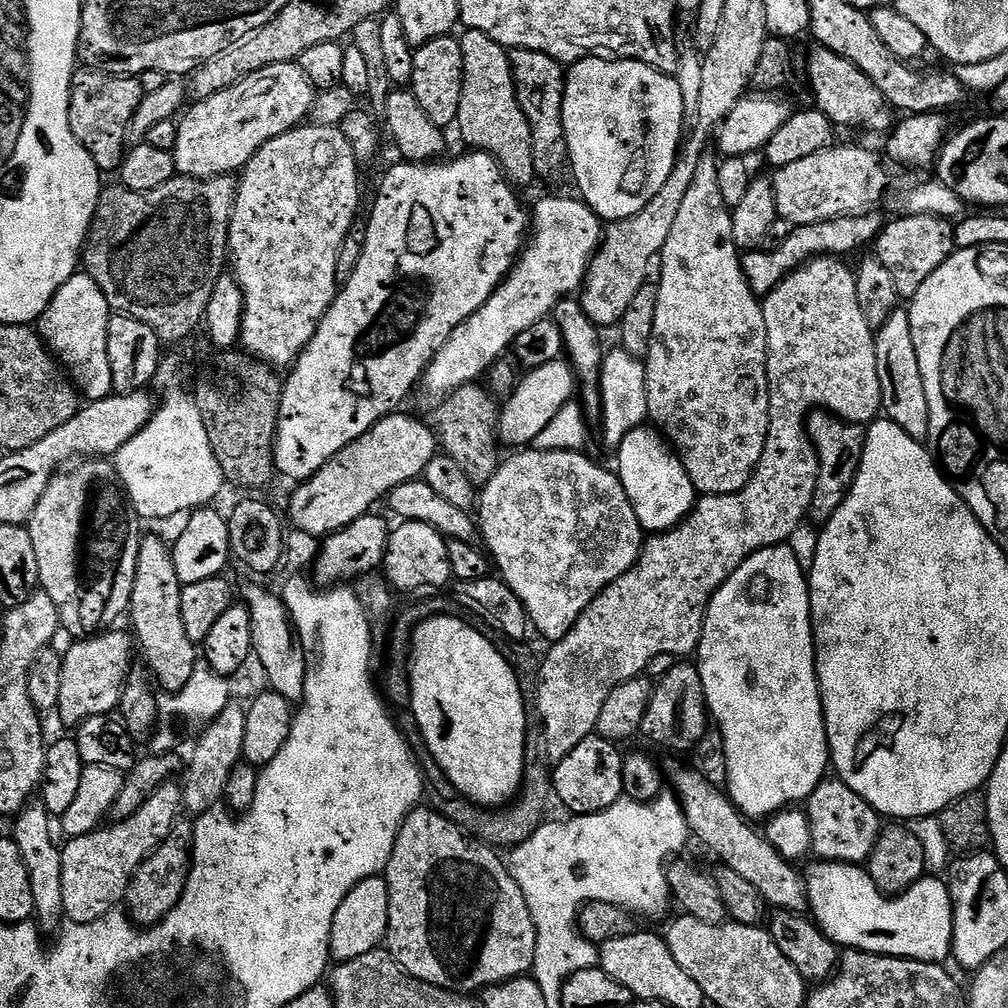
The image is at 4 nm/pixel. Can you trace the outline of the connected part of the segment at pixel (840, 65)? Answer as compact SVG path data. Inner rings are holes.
M812 46L808 52L808 84L812 87L811 103L826 118L832 120L833 125L844 128L865 128L868 132L887 133L890 124L884 120L876 120L886 111L884 95L854 62L846 62L834 50Z

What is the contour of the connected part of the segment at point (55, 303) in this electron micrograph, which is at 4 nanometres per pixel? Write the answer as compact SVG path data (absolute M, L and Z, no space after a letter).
M80 270L56 291L38 321L45 348L59 361L79 395L88 402L101 400L114 392L114 374L110 374L108 353L109 315L106 294L102 294L94 278Z

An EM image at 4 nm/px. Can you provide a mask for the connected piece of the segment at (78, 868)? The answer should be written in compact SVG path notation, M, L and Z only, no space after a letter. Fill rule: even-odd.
M179 783L162 785L128 820L101 826L85 836L74 836L62 848L62 906L65 917L74 924L89 924L117 907L125 899L132 875L142 862L170 834L176 820L181 819L184 789Z

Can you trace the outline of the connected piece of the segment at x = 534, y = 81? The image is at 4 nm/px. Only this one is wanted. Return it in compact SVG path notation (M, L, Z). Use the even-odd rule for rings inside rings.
M513 48L510 55L518 106L522 106L522 114L526 114L526 122L530 122L530 138L534 146L534 170L541 181L556 180L563 172L565 175L569 167L568 147L564 141L562 126L565 65L538 50Z

